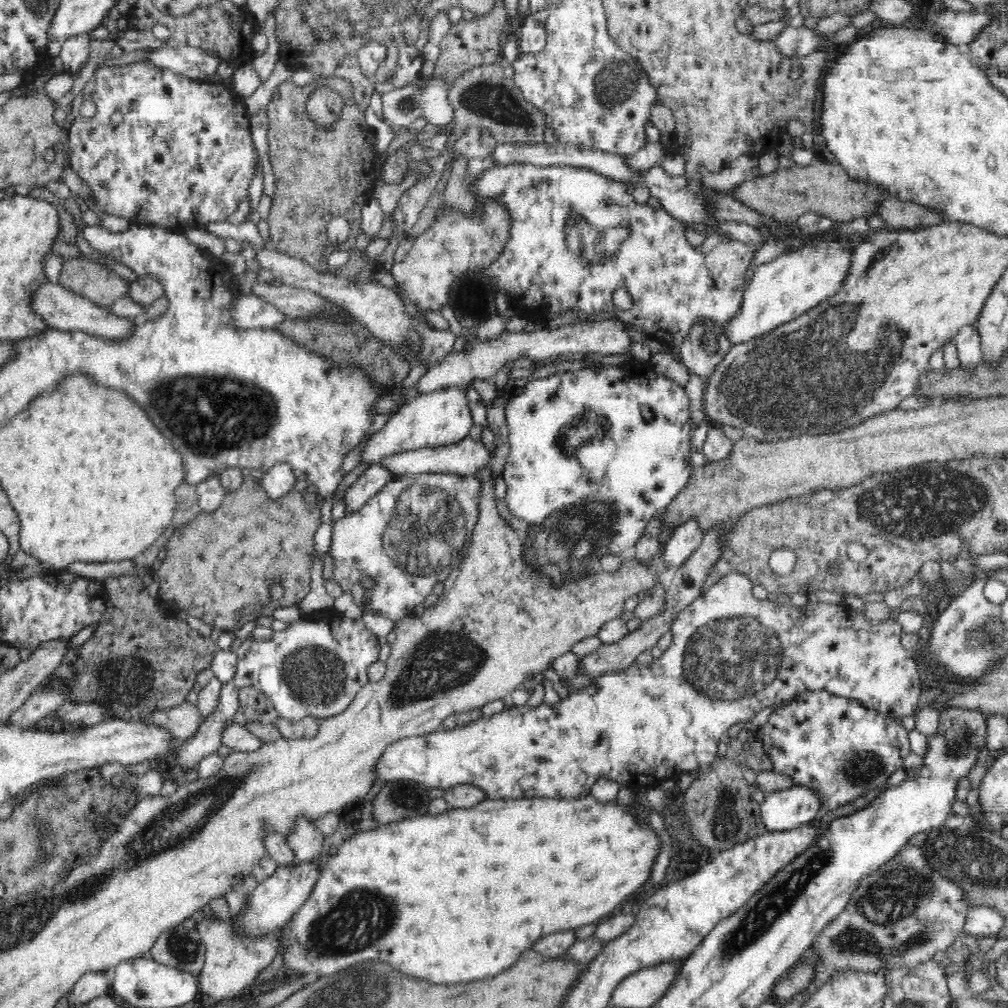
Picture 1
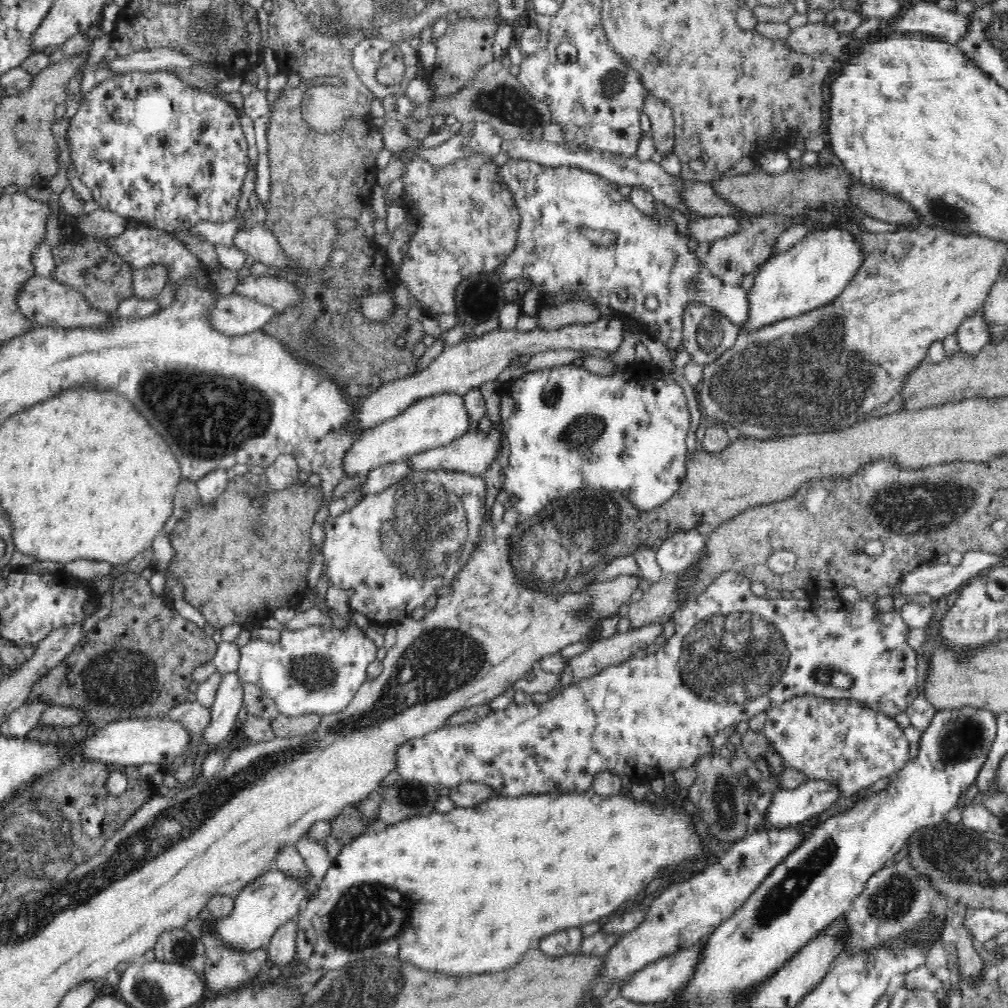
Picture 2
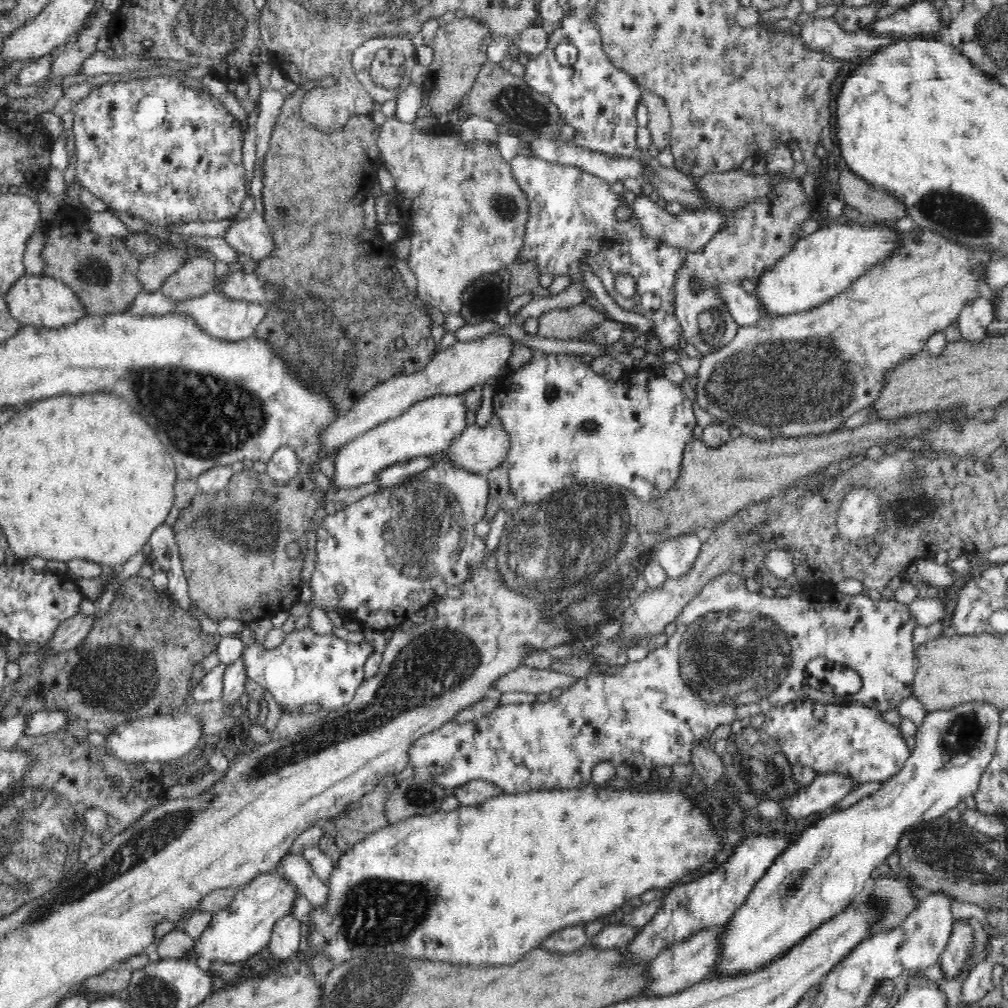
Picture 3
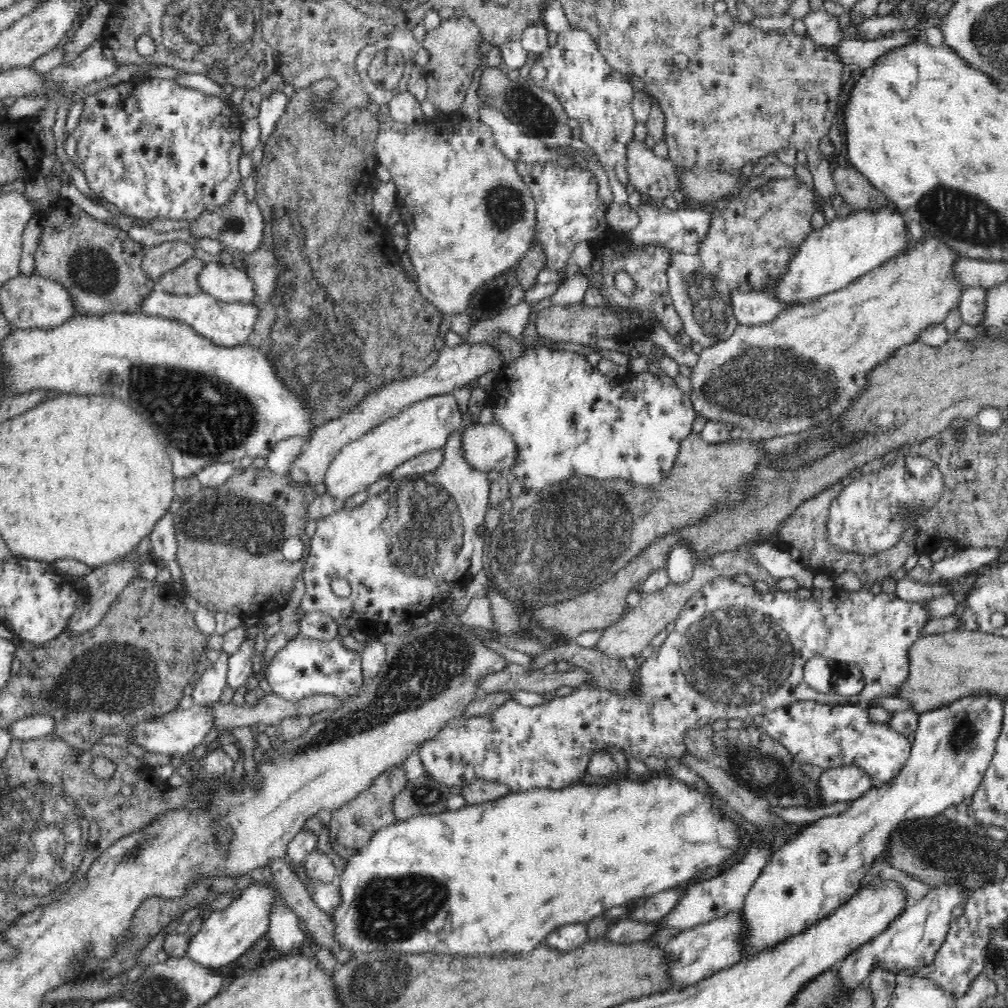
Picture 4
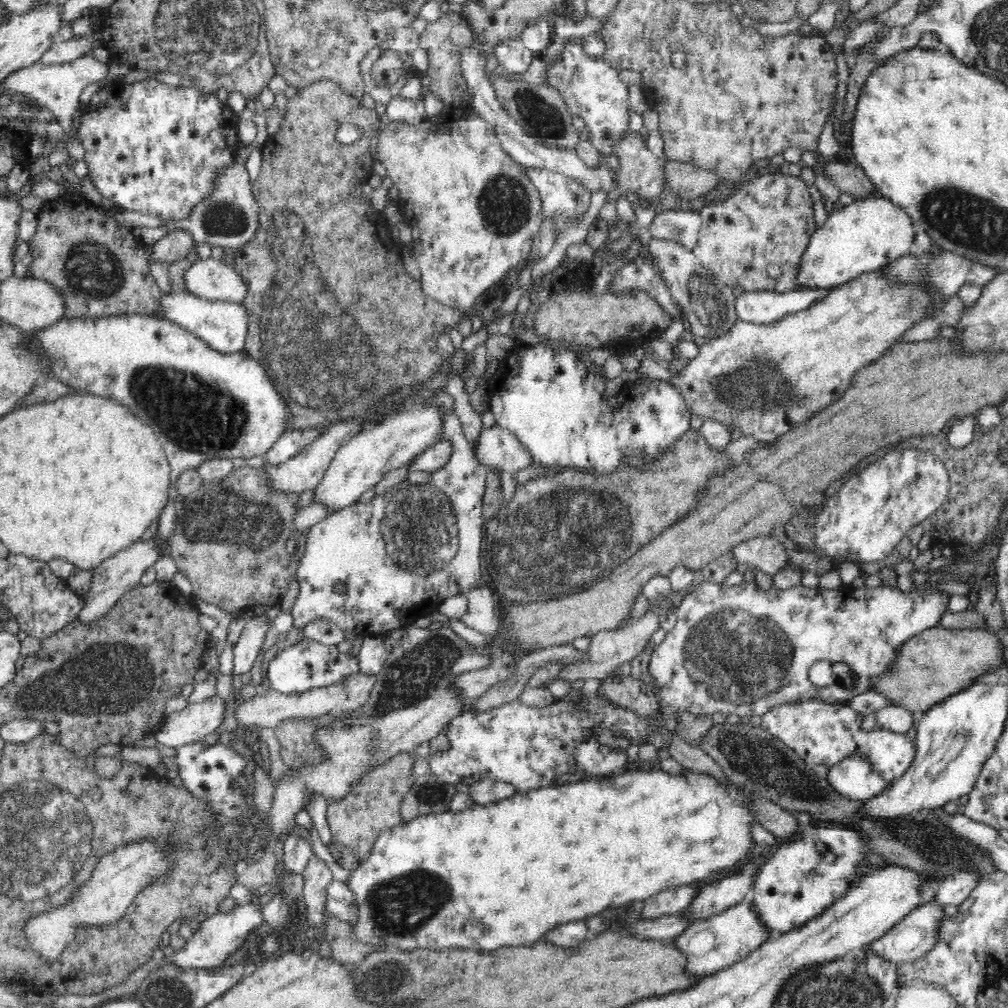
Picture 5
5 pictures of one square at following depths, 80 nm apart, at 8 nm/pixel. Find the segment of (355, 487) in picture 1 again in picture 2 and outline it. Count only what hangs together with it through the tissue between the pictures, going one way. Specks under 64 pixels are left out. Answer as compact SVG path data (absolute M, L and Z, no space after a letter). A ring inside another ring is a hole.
M408 461L393 462L384 464L368 474L360 486L361 494L379 493L392 485L396 485L402 478L413 472Z

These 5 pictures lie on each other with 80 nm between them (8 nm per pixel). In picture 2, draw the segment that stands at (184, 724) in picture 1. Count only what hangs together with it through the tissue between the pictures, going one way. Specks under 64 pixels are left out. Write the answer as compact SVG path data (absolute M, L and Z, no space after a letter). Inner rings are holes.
M197 701L181 703L167 716L172 717L172 719L178 719L178 721L184 721L184 723L188 725L192 736L196 734L196 744L198 744L198 746L204 746L202 740L202 738L204 738L204 732L206 732L206 728L212 724L211 708Z

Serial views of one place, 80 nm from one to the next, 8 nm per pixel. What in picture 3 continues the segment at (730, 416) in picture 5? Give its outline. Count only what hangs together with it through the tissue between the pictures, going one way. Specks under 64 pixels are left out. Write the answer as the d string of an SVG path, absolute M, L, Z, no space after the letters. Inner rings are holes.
M917 229L914 232L903 233L900 236L900 240L898 240L898 250L890 258L887 258L884 262L878 262L866 274L862 274L860 278L851 282L851 285L845 291L835 294L826 302L808 310L801 310L790 314L769 315L768 318L760 320L755 325L739 326L734 338L728 344L702 355L699 360L699 370L696 376L691 379L692 387L695 389L696 404L704 412L708 412L708 414L714 416L714 418L739 427L742 430L742 434L758 440L822 434L836 430L852 414L862 410L862 408L866 408L876 398L883 385L881 380L886 371L896 366L900 360L916 354L915 352L918 349L928 346L926 342L930 333L944 332L950 325L957 324L960 311L966 301L978 298L982 294L988 295L989 292L978 284L978 278L974 276L974 266L978 266L982 262L990 262L993 258L993 256L990 256L988 252L984 252L984 250L972 252L970 248L966 248L962 244L954 244L946 240L943 236L927 229Z

